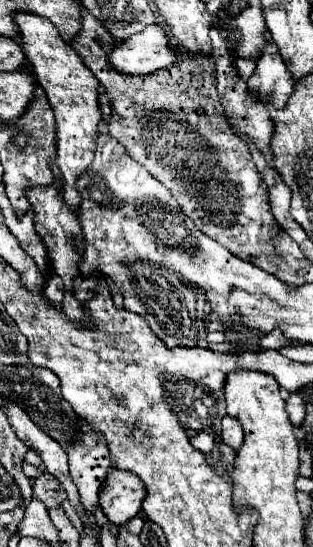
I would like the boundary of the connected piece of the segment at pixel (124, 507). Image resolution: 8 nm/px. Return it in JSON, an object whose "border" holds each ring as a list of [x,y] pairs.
{"border":[[[111,470],[99,488],[99,506],[109,522],[125,524],[141,510],[145,486],[137,474]]]}

